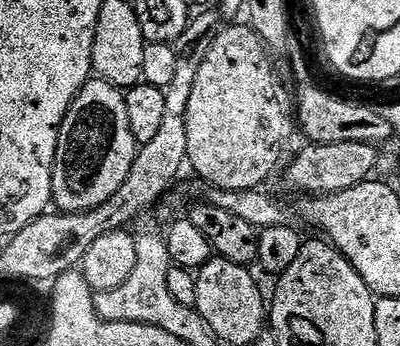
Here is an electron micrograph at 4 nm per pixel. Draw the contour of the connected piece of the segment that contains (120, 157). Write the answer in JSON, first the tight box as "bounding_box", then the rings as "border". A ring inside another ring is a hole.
{"bounding_box":[52,79,138,213],"border":[[[90,79],[66,111],[52,168],[52,205],[61,213],[85,213],[110,199],[134,163],[138,146],[126,119],[125,90]]]}

